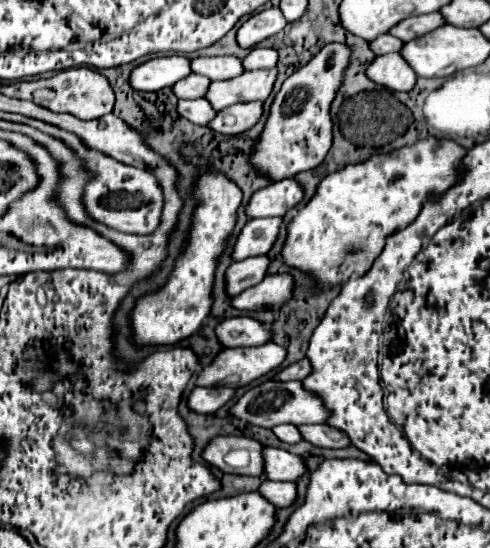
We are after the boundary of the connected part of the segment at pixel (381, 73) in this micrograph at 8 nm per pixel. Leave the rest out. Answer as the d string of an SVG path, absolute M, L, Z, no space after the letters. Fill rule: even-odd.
M384 54L376 56L368 68L366 74L372 82L386 86L396 92L408 92L416 84L416 74L406 64L406 60L400 54Z

